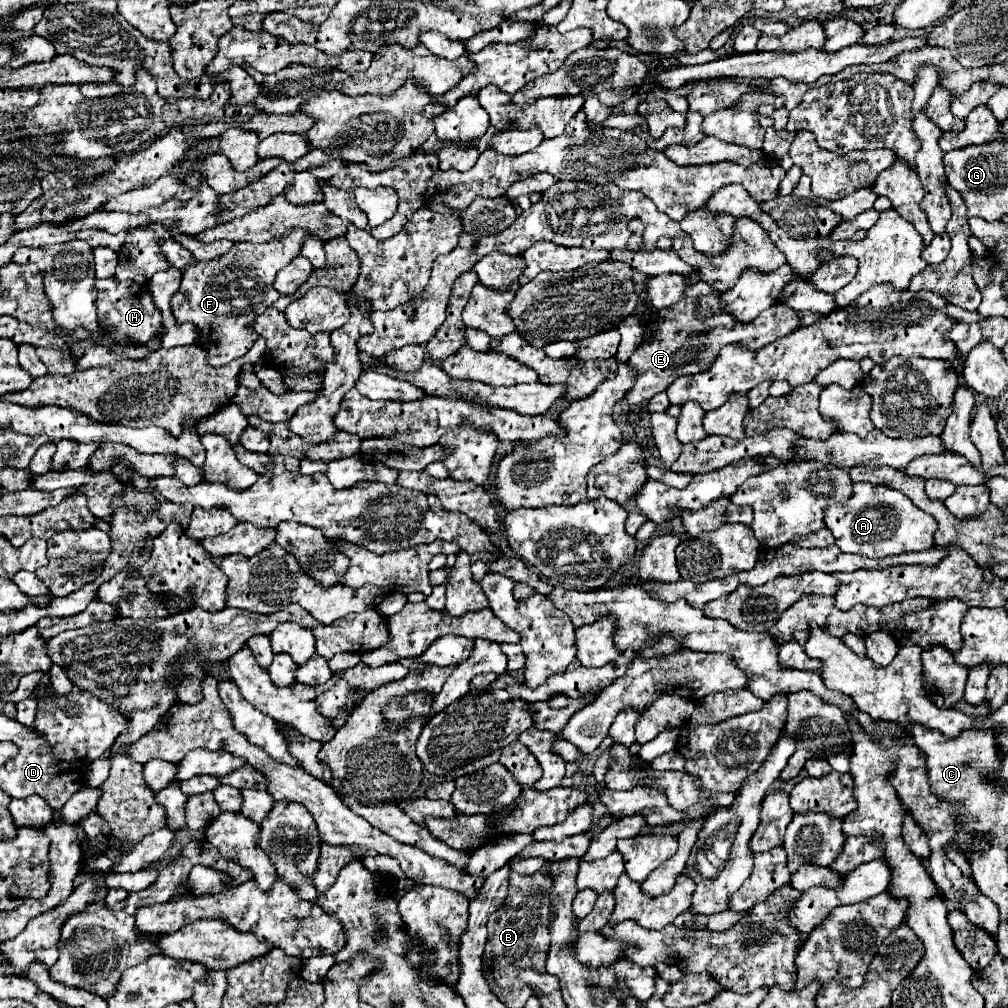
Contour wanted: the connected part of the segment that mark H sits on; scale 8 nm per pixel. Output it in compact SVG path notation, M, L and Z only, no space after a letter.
M116 277L110 279L96 279L98 289L98 323L108 329L108 335L116 341L132 341L138 345L146 345L160 333L162 329L162 315L152 301L152 293L148 293L146 285L134 281L118 281Z

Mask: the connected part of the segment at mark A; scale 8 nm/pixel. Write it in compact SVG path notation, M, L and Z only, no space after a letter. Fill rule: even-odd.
M852 483L852 497L846 503L830 505L824 511L824 523L836 537L836 545L842 553L880 559L900 553L920 553L934 547L936 519L912 505L910 497L886 485Z

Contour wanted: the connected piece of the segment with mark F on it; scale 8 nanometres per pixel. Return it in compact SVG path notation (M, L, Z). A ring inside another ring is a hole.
M288 229L284 237L274 237L262 245L234 243L232 249L212 261L194 261L184 269L178 293L172 297L172 313L178 323L194 323L200 329L200 339L208 345L208 365L222 367L242 357L258 339L248 323L268 309L280 293L274 289L276 273L288 265L298 253L300 245L310 237L304 229Z

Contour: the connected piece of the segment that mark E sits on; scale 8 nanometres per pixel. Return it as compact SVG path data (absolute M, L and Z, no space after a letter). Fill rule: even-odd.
M698 281L696 285L692 285L692 293L688 291L670 309L660 309L656 321L650 325L646 339L632 353L630 365L638 369L638 377L634 387L626 393L626 399L630 405L648 403L656 393L664 391L680 375L694 375L694 373L706 371L718 357L720 349L730 343L742 343L750 349L760 349L800 327L800 319L796 317L796 311L788 309L788 305L776 303L764 313L760 313L754 321L742 323L742 321L736 321L736 317L732 317L730 313L720 313L720 293L712 289L710 285L704 285L704 281ZM692 293L696 293L696 299L692 299ZM696 313L698 315L704 313L704 317L698 319ZM674 333L692 333L692 335L674 335Z

